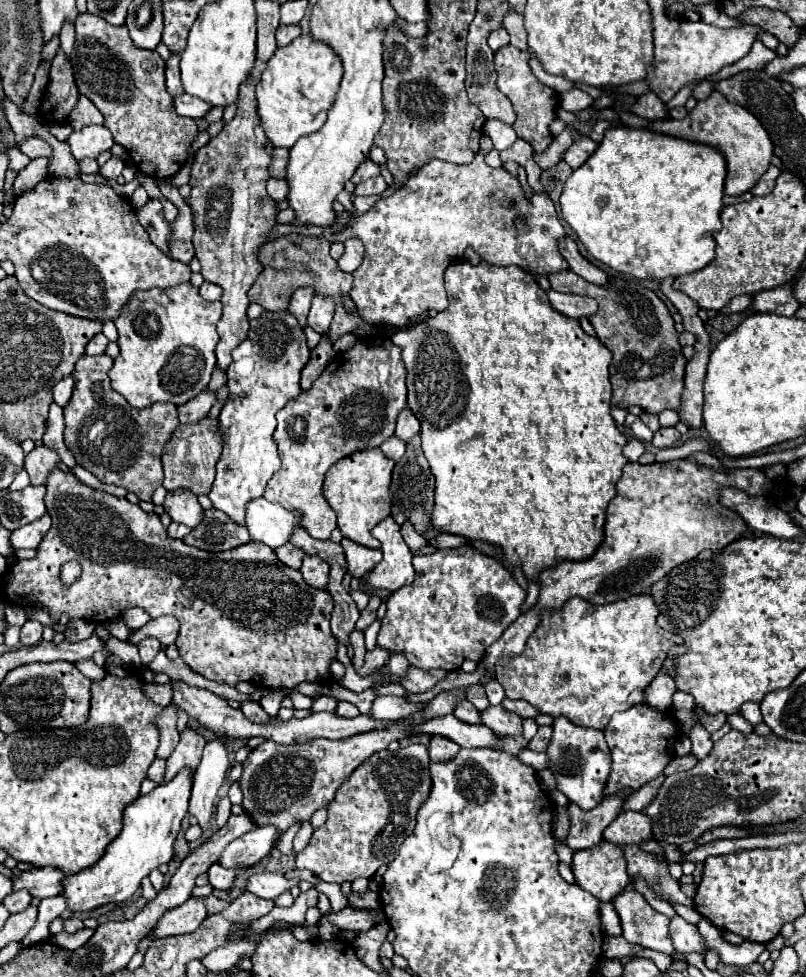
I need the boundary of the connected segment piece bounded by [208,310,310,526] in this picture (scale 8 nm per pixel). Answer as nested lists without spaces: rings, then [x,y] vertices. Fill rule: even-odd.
[[[286,310],[284,312],[264,312],[260,318],[250,320],[248,338],[232,352],[232,358],[234,360],[226,372],[228,376],[226,384],[230,388],[230,396],[228,396],[226,406],[220,412],[220,432],[224,438],[224,452],[216,464],[216,480],[214,480],[214,486],[208,498],[212,500],[216,510],[224,512],[228,518],[232,518],[232,522],[244,526],[246,524],[244,522],[246,504],[264,494],[266,482],[280,468],[276,442],[272,438],[276,430],[276,412],[300,394],[300,372],[310,358],[310,348],[306,344],[306,336],[302,328],[298,326],[296,318],[290,312]]]

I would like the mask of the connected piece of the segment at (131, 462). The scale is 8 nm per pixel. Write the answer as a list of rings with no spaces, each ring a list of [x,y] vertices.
[[[82,356],[72,372],[74,394],[64,406],[64,444],[76,458],[76,462],[94,474],[104,484],[122,486],[134,492],[140,500],[150,500],[154,490],[162,484],[160,454],[172,436],[172,430],[180,424],[176,406],[172,402],[160,402],[144,410],[132,408],[118,392],[112,390],[108,370],[112,358]]]

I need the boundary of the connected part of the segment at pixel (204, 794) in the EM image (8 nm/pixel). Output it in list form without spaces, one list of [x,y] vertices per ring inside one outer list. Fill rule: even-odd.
[[[214,738],[204,746],[204,756],[194,774],[194,788],[190,798],[190,814],[198,818],[202,830],[208,830],[212,806],[218,788],[224,784],[226,772],[230,768],[230,758],[224,740]]]

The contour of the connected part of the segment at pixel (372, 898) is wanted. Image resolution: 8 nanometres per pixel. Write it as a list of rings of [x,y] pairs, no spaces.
[[[367,890],[362,896],[356,896],[354,893],[348,897],[351,905],[360,909],[377,909],[380,907],[379,893]]]

